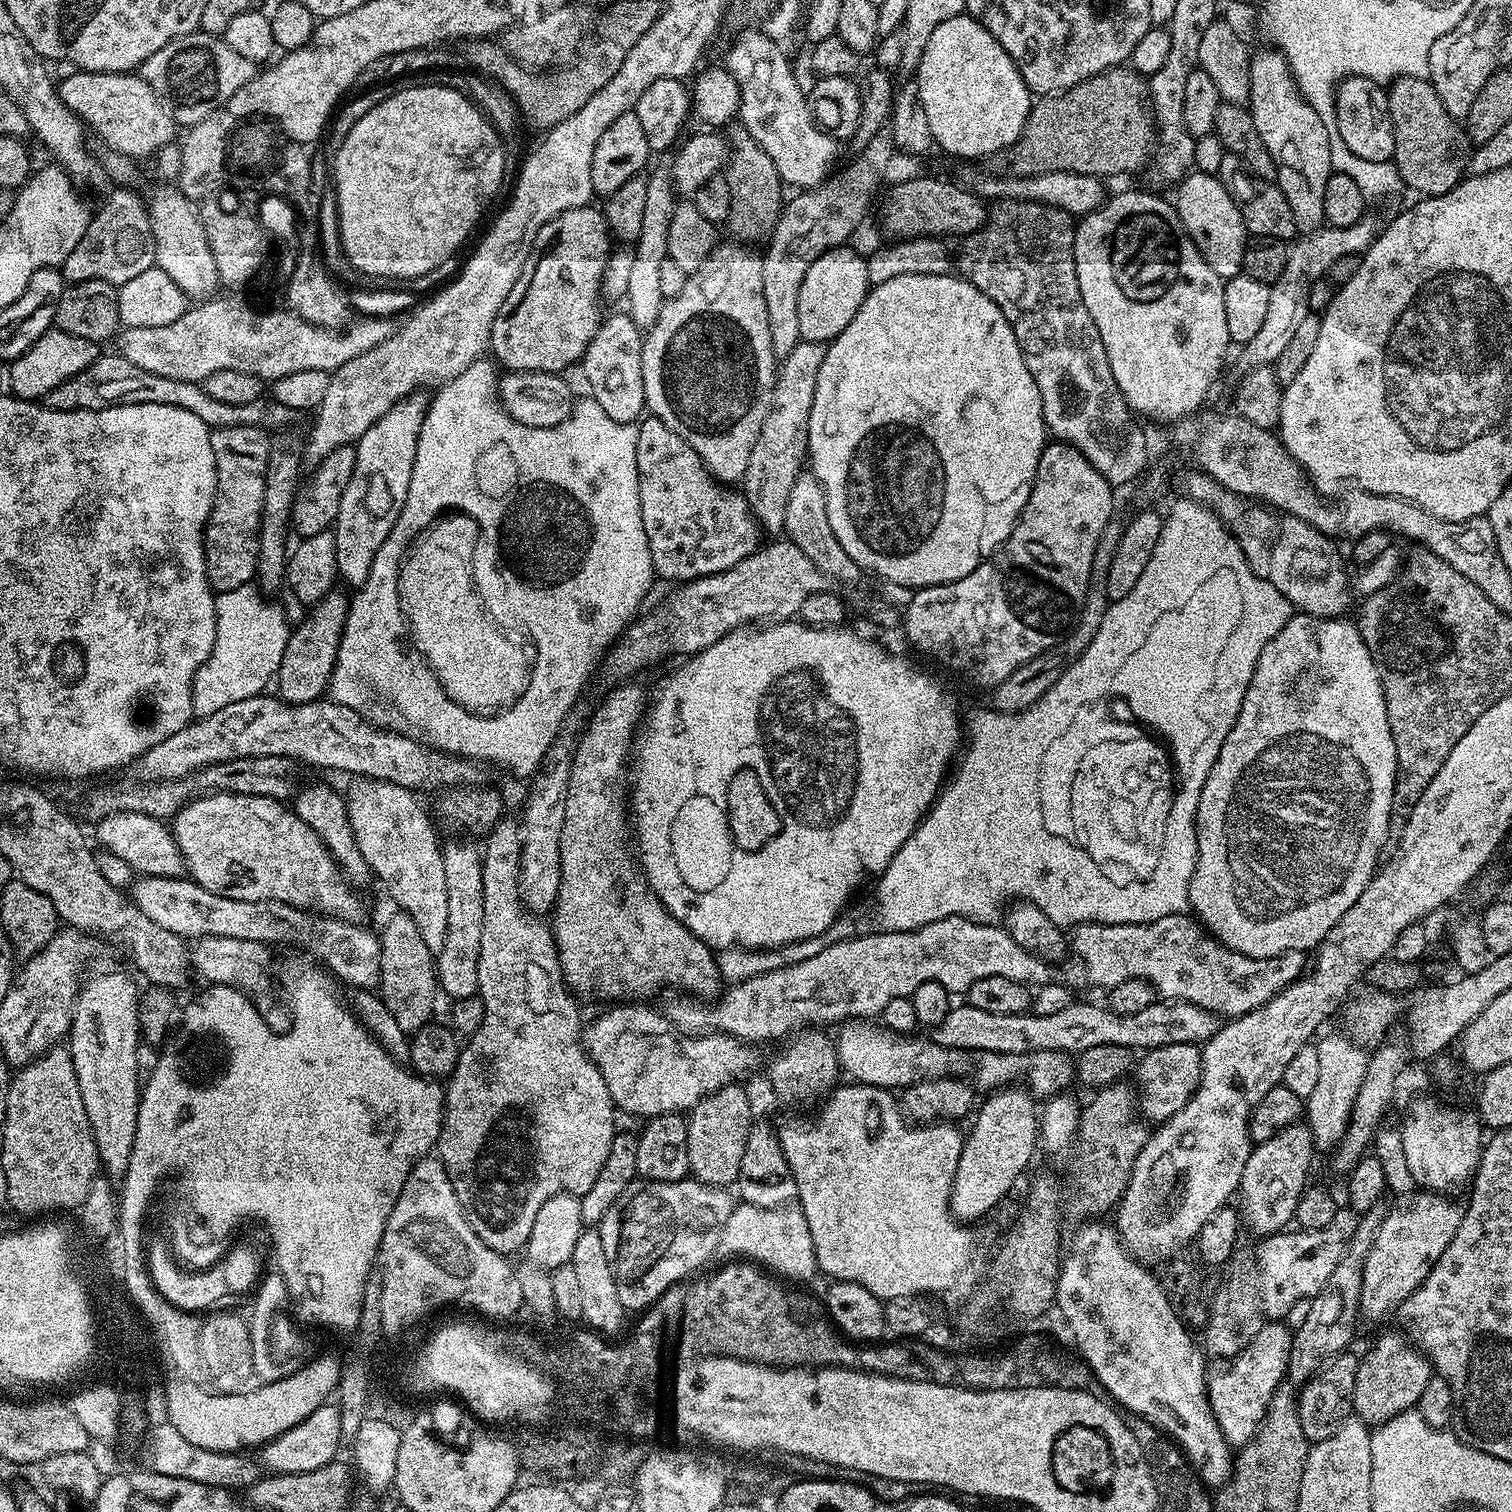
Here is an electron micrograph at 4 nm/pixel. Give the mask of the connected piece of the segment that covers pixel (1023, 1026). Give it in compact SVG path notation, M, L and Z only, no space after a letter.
M967 1002L959 1006L953 1006L942 1018L937 1028L931 1029L930 1038L947 1048L958 1048L967 1050L973 1048L973 1053L997 1052L998 1054L1027 1055L1030 1052L1041 1052L1042 1050L1054 1050L1055 1052L1067 1052L1079 1054L1090 1050L1090 1046L1126 1046L1133 1050L1147 1050L1150 1048L1161 1048L1167 1044L1195 1044L1203 1045L1215 1032L1222 1027L1221 1021L1215 1012L1207 1012L1193 1004L1182 1004L1179 1002L1157 1002L1146 1006L1139 1014L1114 1014L1107 1006L1100 1008L1096 1004L1080 1004L1074 1002L1053 1015L1040 1017L1031 1010L1019 1012L1018 1014L986 1014L986 1010L978 1010Z

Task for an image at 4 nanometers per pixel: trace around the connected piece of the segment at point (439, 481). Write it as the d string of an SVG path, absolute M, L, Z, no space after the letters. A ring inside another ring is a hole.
M469 370L458 374L456 380L439 385L438 391L435 393L437 396L431 397L428 410L424 413L422 430L418 434L418 452L414 454L414 474L410 474L410 490L406 490L406 502L402 506L402 514L398 514L398 522L394 522L394 530L390 530L390 534L386 534L386 542L382 542L378 554L374 554L374 563L370 566L370 574L366 578L363 588L351 597L346 626L342 630L342 642L338 646L338 654L334 662L327 695L334 703L350 706L350 710L362 714L373 724L423 738L431 747L439 748L441 752L450 752L473 762L489 760L492 764L501 764L502 767L509 768L516 776L530 775L529 777L531 777L545 763L546 757L553 747L551 744L556 740L556 731L563 726L564 718L575 704L580 690L596 662L596 657L601 651L602 654L605 648L627 629L629 624L633 623L634 617L641 611L641 609L639 610L640 572L646 572L646 574L652 572L652 559L650 558L650 546L646 542L646 530L642 526L642 510L638 502L638 458L636 457L638 427L635 423L614 422L614 418L610 418L610 414L606 414L606 410L602 410L602 406L598 406L598 402L591 398L577 399L572 405L571 416L558 422L558 426L531 428L525 424L519 424L517 420L503 411L501 405L494 399L494 376L492 380L492 376L488 372L475 372ZM444 504L460 504L460 508L468 508L468 512L473 512L476 515L476 520L480 520L480 525L484 530L484 541L481 541L480 549L476 553L478 560L516 560L516 564L512 564L512 570L500 570L500 572L508 572L508 576L512 576L512 580L510 580L512 598L510 598L510 602L506 602L510 606L498 607L500 612L507 616L513 616L528 623L528 629L532 629L532 635L536 637L540 652L538 658L533 662L530 686L527 687L519 705L510 709L503 718L472 720L458 708L453 708L452 704L444 704L444 708L442 706L438 708L438 704L430 704L430 708L426 708L424 700L422 700L422 704L414 704L414 694L404 694L404 690L400 690L400 678L388 676L390 650L384 650L384 600L386 600L386 608L388 608L390 596L394 598L394 566L397 561L401 561L401 551L406 547L412 547L413 540L420 535L420 524L426 523L432 517L432 512L436 512L436 508L444 508Z

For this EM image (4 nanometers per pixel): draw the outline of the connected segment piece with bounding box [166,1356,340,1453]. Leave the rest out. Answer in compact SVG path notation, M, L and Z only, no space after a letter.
M316 1356L289 1376L273 1378L270 1386L262 1386L254 1394L231 1396L226 1400L206 1400L206 1406L166 1406L166 1420L183 1438L203 1450L237 1452L259 1449L277 1440L286 1430L298 1426L318 1406L329 1403L328 1396L340 1383L340 1360L336 1356Z

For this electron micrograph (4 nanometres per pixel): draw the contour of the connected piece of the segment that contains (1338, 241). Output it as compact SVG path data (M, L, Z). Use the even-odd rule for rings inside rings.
M1365 214L1352 226L1321 226L1314 232L1301 235L1288 249L1286 270L1282 270L1282 278L1278 278L1270 286L1270 303L1262 327L1255 332L1254 338L1250 338L1250 342L1239 345L1240 357L1237 358L1236 364L1240 370L1275 365L1282 350L1286 350L1286 346L1294 342L1294 333L1298 331L1302 318L1310 315L1310 286L1325 279L1329 275L1329 268L1338 258L1364 253L1376 241L1377 235L1378 224L1376 228L1376 220L1371 214Z

